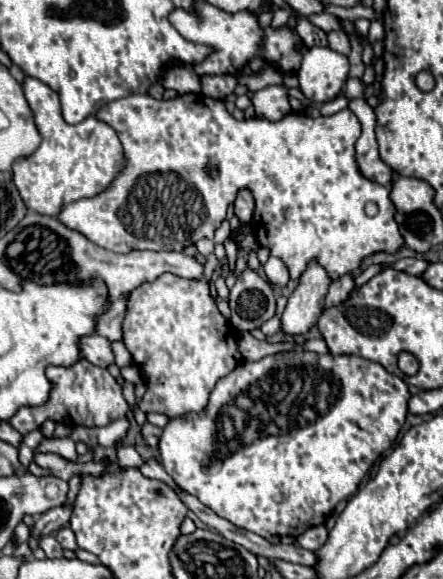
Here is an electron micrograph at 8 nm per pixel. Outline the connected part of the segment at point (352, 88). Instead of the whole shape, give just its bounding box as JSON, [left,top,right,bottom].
[344,78,362,100]

